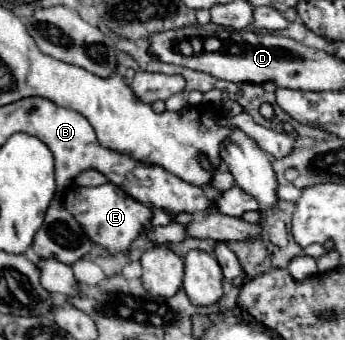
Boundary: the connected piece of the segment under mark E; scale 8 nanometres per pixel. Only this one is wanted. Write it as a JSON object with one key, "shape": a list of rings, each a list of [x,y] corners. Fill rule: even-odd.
{"shape":[[[103,183],[87,189],[73,189],[71,197],[67,193],[65,199],[67,199],[65,207],[73,213],[73,217],[83,227],[83,231],[87,231],[87,237],[95,245],[107,249],[111,255],[127,253],[131,249],[131,243],[145,231],[145,227],[153,219],[153,211],[147,205],[121,193],[121,189],[115,187],[113,183]]]}

